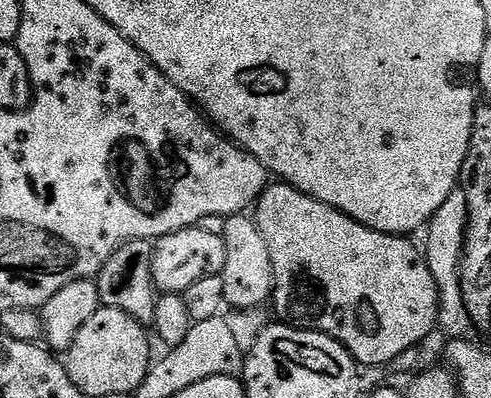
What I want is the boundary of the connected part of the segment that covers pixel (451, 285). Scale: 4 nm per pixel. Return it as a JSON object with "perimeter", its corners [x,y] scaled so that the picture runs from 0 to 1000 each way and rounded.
{"perimeter":[[[931,475],[919,485],[914,500],[898,515],[898,523],[868,573],[870,585],[870,626],[866,616],[866,643],[870,668],[876,673],[876,686],[882,691],[884,709],[890,711],[894,736],[894,781],[888,807],[892,829],[900,832],[921,854],[937,854],[949,849],[961,834],[963,819],[955,802],[953,784],[947,774],[945,744],[939,741],[937,721],[937,671],[943,658],[945,601],[951,593],[953,560],[953,505],[947,500],[941,477]]]}

